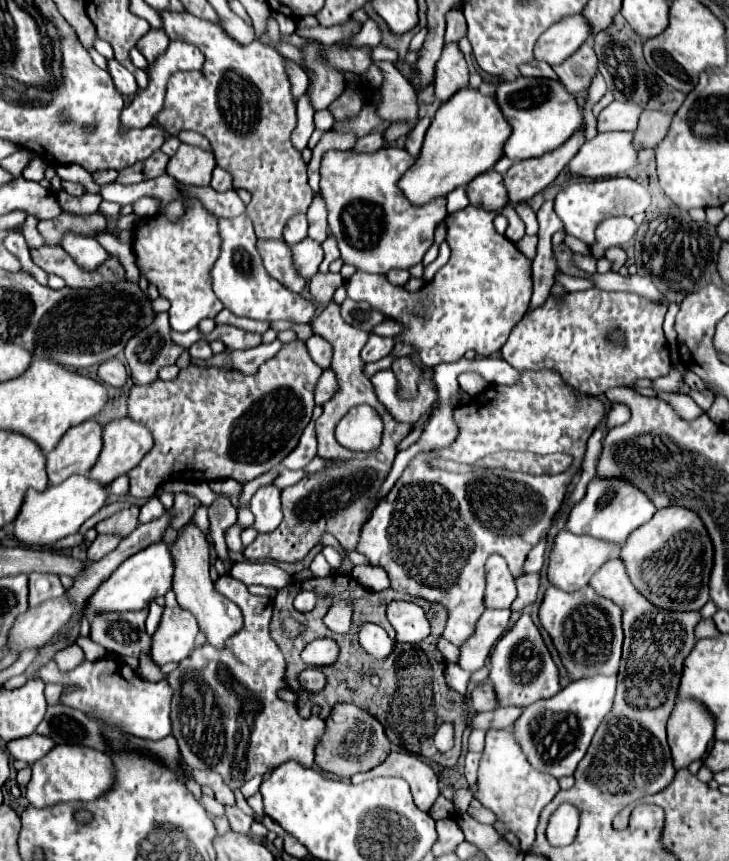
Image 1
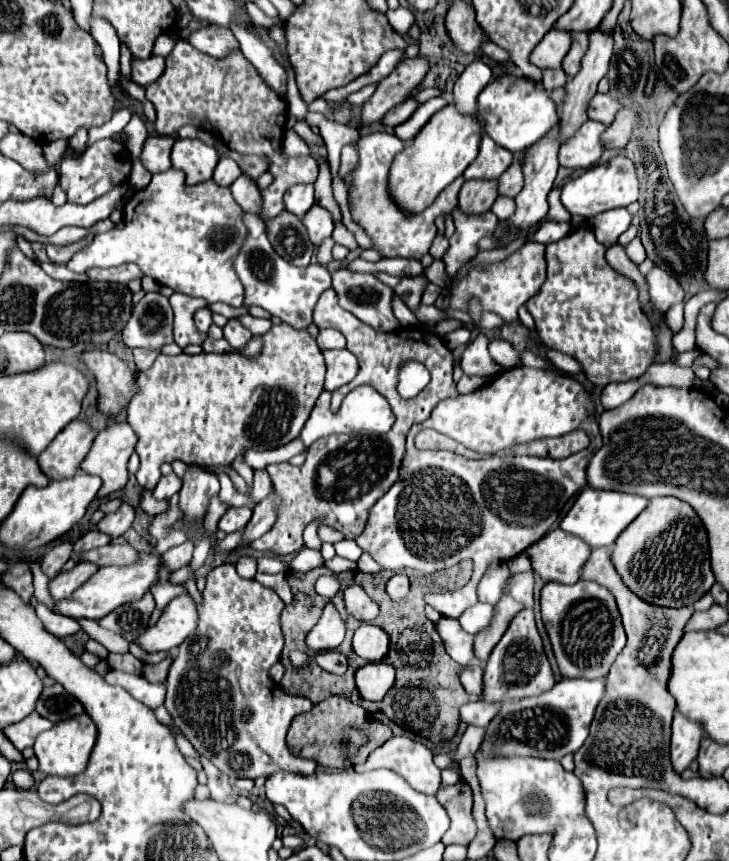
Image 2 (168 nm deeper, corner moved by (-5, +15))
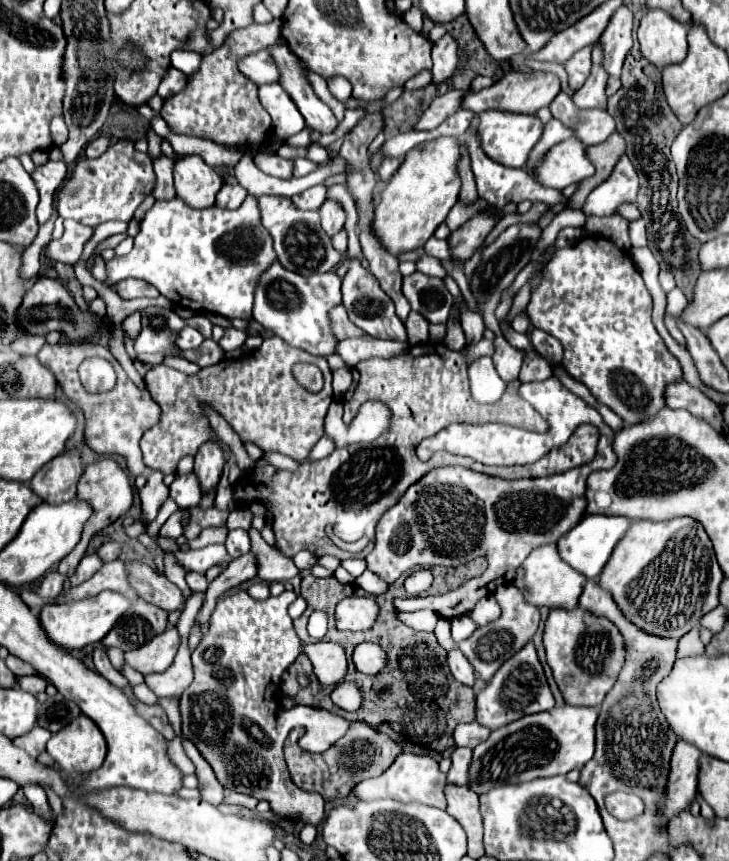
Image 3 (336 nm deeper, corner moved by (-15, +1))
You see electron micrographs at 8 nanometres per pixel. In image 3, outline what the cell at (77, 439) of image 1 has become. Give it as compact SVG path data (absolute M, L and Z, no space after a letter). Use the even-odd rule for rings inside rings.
M63 452L47 462L29 482L31 490L51 504L63 504L75 498L77 480L83 474L79 452Z

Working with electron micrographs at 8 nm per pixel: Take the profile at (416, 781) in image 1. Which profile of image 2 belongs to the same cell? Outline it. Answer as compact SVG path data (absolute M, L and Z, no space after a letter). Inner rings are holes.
M393 736L393 738L389 738L383 746L379 746L367 758L365 764L356 765L353 767L353 770L357 774L363 774L363 772L381 770L381 768L397 770L397 774L401 774L417 792L423 792L423 794L435 794L439 790L439 784L441 784L441 770L433 762L433 752L425 744L415 742L415 740L407 738L407 736Z

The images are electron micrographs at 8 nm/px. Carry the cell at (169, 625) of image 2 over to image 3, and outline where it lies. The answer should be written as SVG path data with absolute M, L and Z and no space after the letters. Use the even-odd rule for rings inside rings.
M169 628L151 642L147 642L145 646L125 652L125 662L143 676L159 674L173 664L177 648L179 648L179 632L177 628Z

